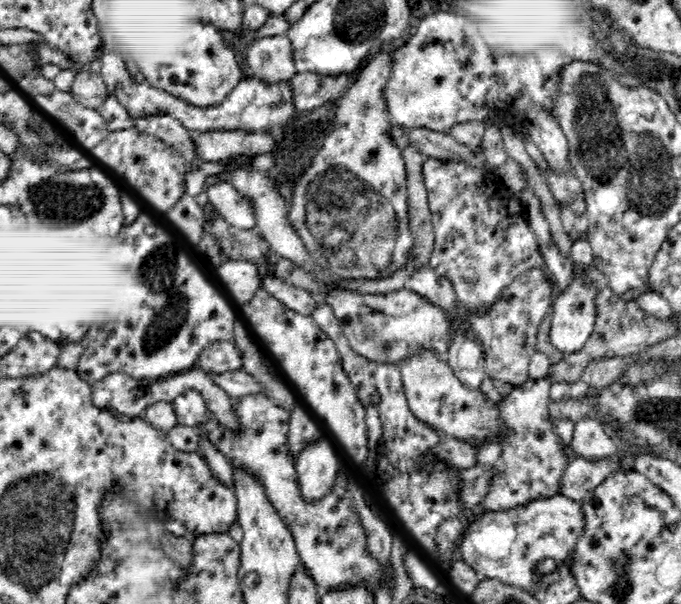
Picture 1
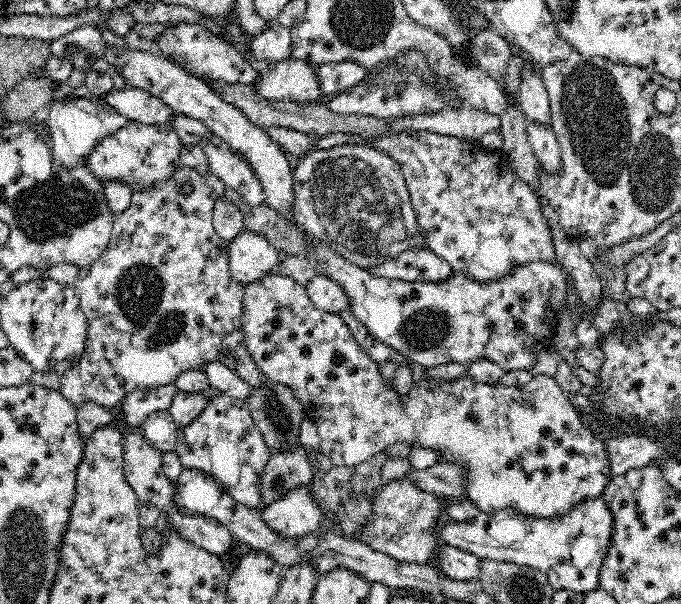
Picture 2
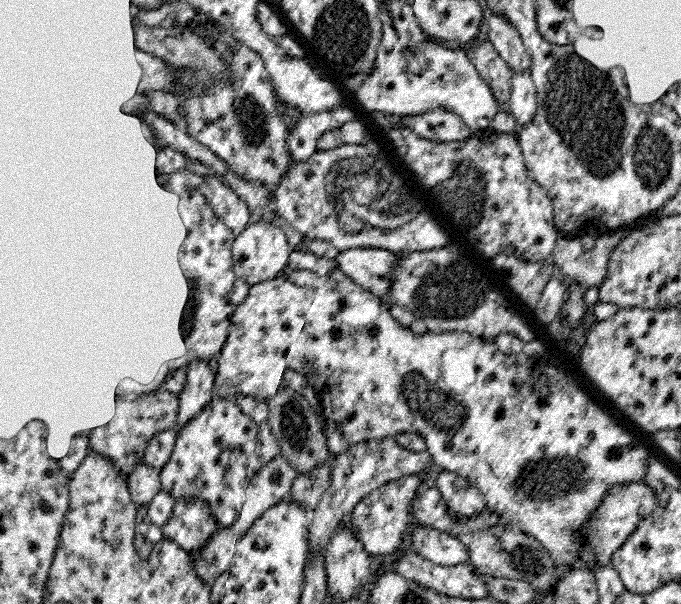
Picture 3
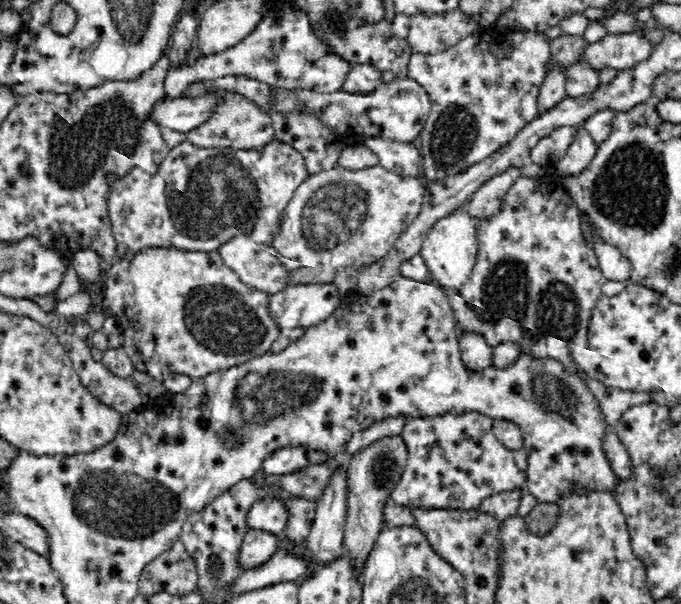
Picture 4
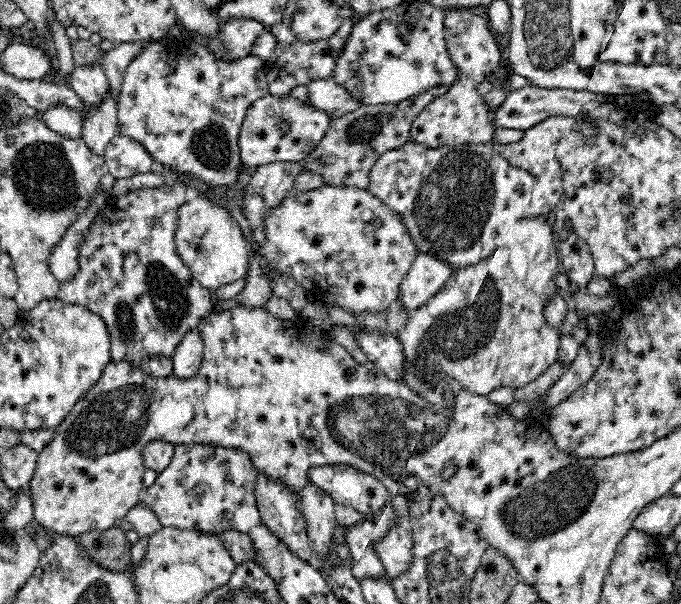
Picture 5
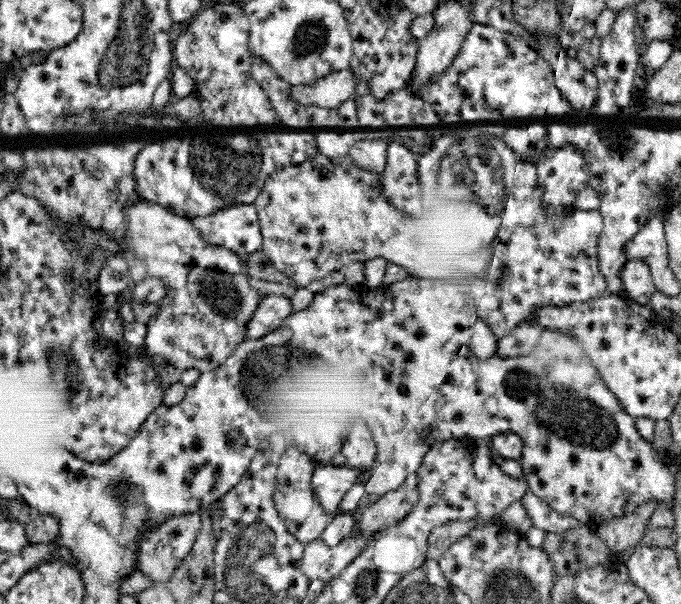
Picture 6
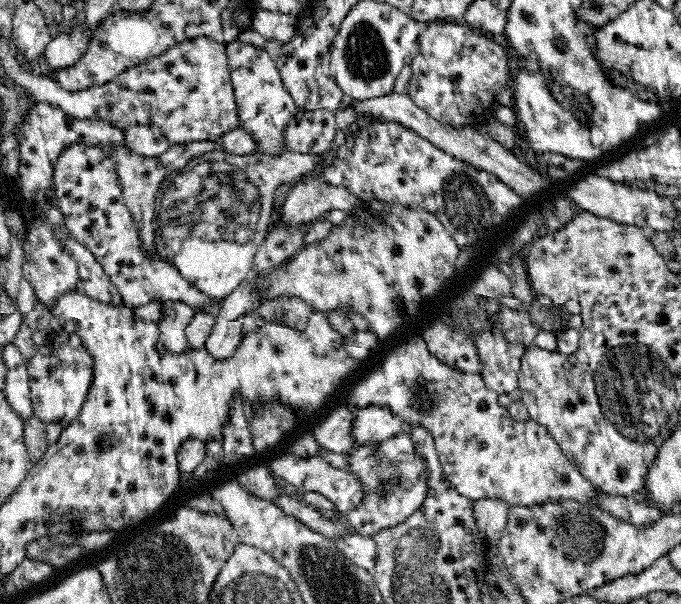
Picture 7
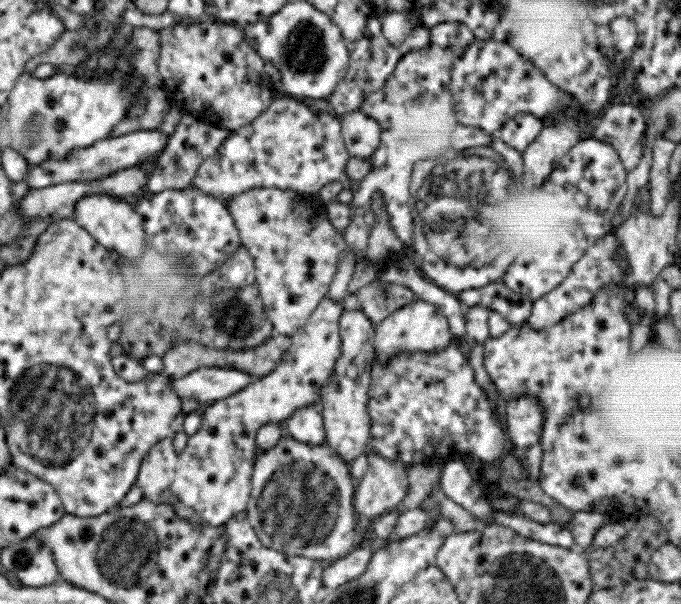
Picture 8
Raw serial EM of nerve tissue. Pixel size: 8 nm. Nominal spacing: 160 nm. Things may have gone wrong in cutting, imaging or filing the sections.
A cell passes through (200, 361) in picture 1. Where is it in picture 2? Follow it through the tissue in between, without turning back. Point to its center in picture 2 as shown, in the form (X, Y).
(226, 379)

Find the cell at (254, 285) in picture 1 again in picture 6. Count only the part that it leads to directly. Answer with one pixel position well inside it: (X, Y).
(465, 180)

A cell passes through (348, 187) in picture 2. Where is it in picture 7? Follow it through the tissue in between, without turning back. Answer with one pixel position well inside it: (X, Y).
(396, 270)

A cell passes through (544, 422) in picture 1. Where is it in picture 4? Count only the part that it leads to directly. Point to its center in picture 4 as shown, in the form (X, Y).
(109, 511)

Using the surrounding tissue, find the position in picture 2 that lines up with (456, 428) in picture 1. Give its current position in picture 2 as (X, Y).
(473, 413)

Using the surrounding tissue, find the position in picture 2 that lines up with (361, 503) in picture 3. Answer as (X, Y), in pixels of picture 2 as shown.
(360, 519)

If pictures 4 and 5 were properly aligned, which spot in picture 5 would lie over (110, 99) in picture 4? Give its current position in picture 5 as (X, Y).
(567, 97)

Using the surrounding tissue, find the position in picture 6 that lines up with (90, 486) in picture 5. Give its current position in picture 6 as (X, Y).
(578, 476)

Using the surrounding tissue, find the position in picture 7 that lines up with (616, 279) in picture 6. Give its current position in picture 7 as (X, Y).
(57, 289)

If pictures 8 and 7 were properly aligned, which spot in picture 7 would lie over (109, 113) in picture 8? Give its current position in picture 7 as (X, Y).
(567, 137)

